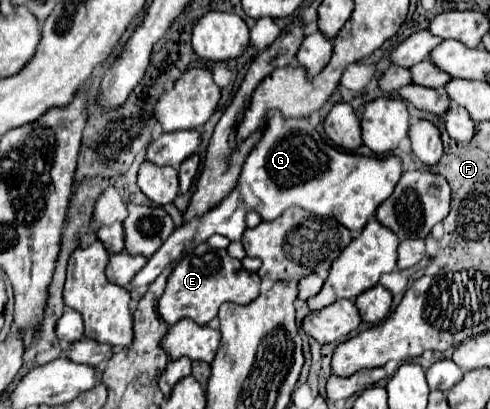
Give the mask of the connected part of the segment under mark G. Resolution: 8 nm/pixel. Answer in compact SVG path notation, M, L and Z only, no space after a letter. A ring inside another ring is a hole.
M274 112L268 120L262 140L246 158L234 192L206 216L176 228L170 238L148 258L146 266L136 272L128 286L148 286L170 262L180 260L198 242L208 240L212 234L240 240L244 232L244 216L250 210L256 210L262 220L274 220L288 206L302 206L318 216L336 218L352 232L360 232L370 216L374 216L376 208L392 194L400 176L402 160L398 156L360 156L342 152L322 142L306 118L284 120L280 112Z

